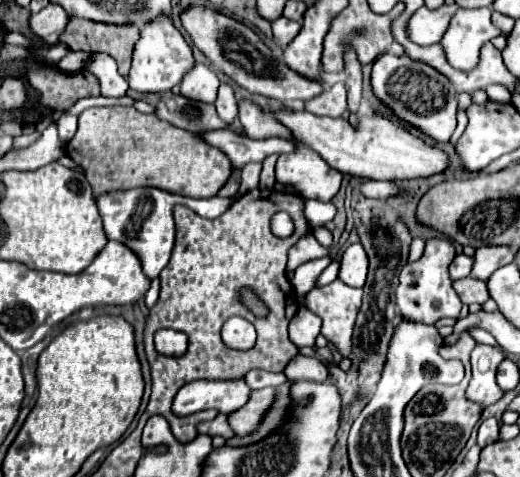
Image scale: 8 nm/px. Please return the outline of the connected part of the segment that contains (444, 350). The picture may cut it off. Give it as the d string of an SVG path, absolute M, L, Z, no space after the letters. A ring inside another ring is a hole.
M461 333L461 337L459 337L459 341L457 343L453 343L453 345L443 345L441 349L439 349L439 353L441 353L441 357L445 357L445 359L461 359L463 361L463 365L467 367L469 365L469 353L471 353L471 349L475 347L475 341L469 337L469 333Z

